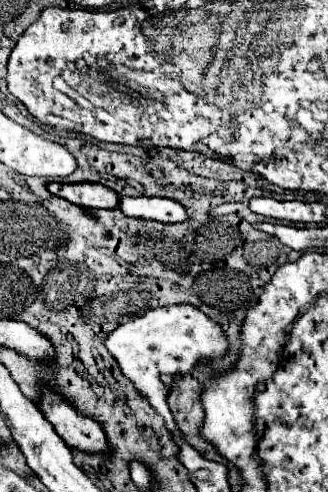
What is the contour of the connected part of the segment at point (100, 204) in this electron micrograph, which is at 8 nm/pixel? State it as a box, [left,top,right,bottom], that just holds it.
[48,183,118,209]

